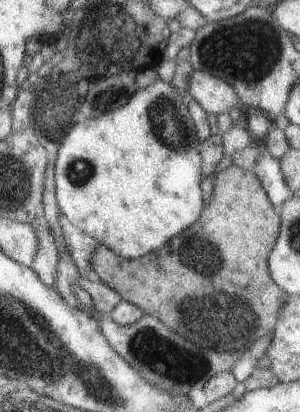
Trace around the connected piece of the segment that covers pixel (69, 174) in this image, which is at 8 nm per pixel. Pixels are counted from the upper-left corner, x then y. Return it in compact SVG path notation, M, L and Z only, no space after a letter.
M156 79L154 83L138 89L125 105L110 112L105 112L99 117L88 120L79 120L69 129L64 141L58 147L57 159L55 159L55 191L56 202L60 214L63 214L76 228L83 233L94 237L99 244L111 249L117 255L127 259L137 259L151 252L161 249L167 245L175 235L179 235L183 229L193 225L199 219L199 213L203 211L203 200L201 193L202 155L200 152L200 141L195 131L195 122L188 110L188 104L182 98L180 91L169 82Z

